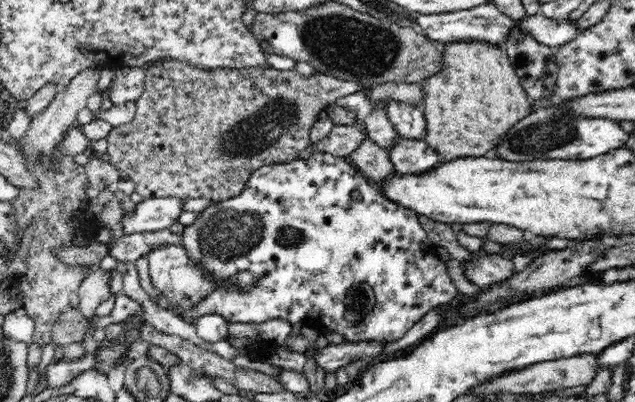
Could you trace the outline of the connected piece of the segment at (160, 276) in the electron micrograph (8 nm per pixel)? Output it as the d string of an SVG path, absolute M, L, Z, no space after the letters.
M168 244L168 247L156 248L147 255L152 284L160 290L159 294L165 298L166 304L172 306L172 313L178 317L187 314L188 311L195 307L195 304L202 302L208 295L214 294L216 290L248 292L252 287L258 286L258 278L254 278L254 282L250 285L240 286L236 275L216 281L215 277L212 277L198 261L192 262L190 254L182 245L176 247Z

